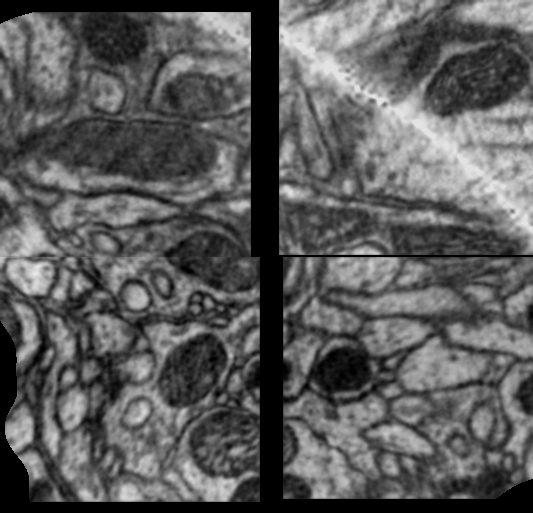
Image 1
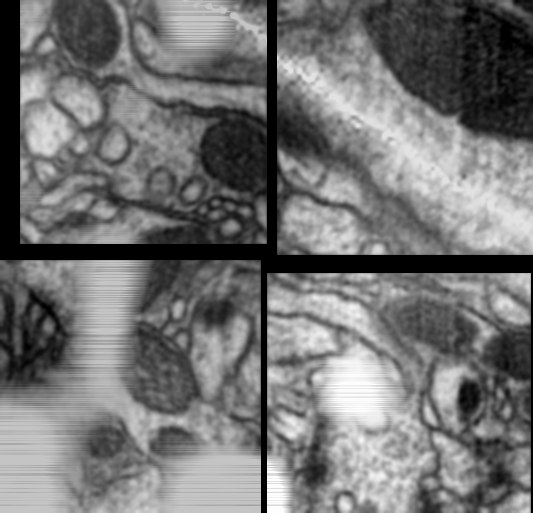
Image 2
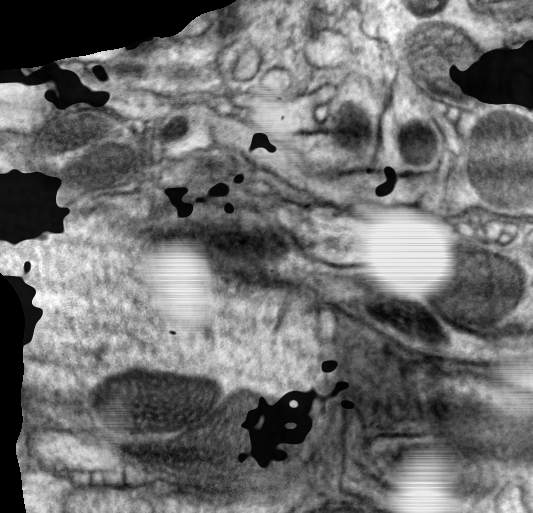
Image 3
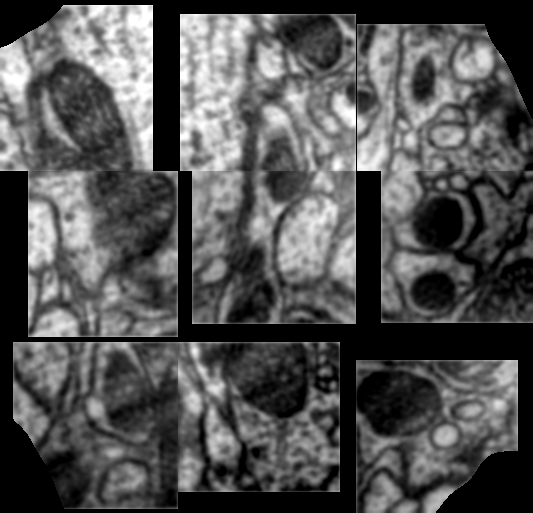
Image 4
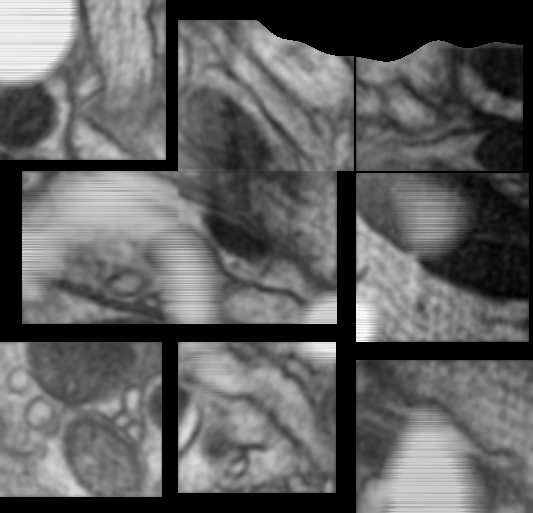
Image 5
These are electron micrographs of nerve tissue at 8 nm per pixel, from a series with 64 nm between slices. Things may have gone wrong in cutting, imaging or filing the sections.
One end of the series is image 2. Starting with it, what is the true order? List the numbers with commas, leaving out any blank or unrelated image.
2, 5, 3, 4, 1

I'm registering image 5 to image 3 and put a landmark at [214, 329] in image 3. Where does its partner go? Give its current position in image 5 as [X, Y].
[415, 306]

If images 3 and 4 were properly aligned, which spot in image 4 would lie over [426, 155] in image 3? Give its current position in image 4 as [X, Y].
[420, 302]

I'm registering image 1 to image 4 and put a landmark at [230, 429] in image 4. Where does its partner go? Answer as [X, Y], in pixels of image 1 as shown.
[129, 218]

